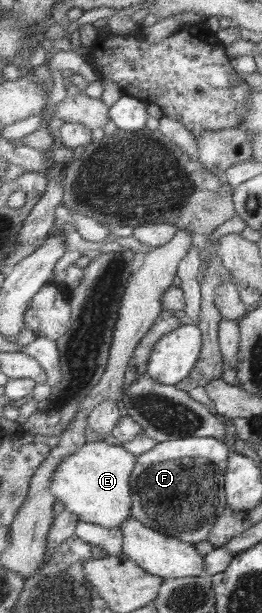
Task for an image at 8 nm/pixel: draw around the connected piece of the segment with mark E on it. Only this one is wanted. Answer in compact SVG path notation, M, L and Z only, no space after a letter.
M89 442L77 453L66 457L55 472L53 493L65 509L78 515L81 522L93 522L106 528L121 528L132 516L132 473L138 455L125 446L107 442Z

